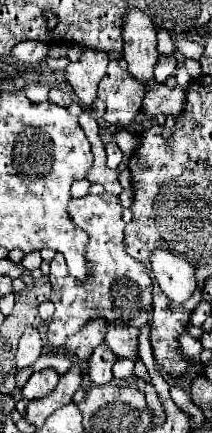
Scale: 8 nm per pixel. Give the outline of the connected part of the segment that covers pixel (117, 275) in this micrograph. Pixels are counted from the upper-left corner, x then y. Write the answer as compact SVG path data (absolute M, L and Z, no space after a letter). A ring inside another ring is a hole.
M109 192L101 196L87 194L83 198L73 198L71 206L67 208L71 212L71 220L75 222L75 226L81 226L89 234L87 260L91 262L93 272L87 284L79 284L69 276L63 254L57 254L51 260L49 282L53 286L51 302L55 304L55 314L47 324L45 340L53 352L59 352L69 336L77 334L87 322L95 318L103 318L107 324L135 326L135 328L141 328L151 320L153 282L147 266L131 258L125 250L125 234L123 234L125 222L121 218L123 212L121 198Z

